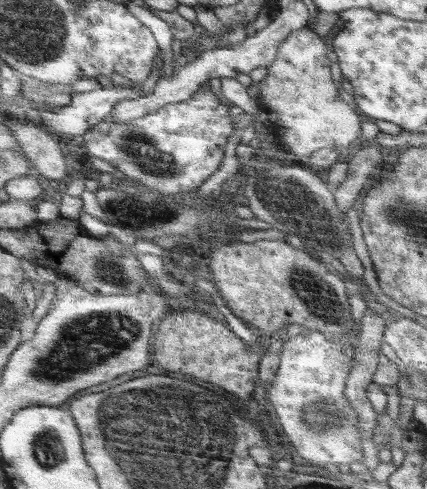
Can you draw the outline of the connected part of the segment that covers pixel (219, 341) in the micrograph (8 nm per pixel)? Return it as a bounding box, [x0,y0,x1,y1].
[155,310,260,404]

